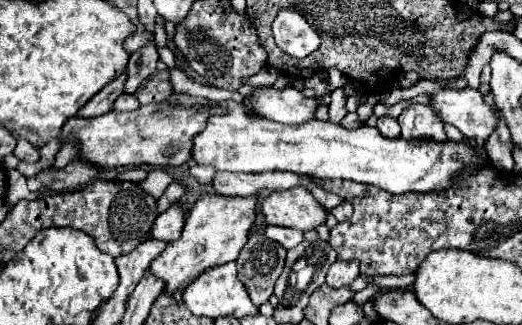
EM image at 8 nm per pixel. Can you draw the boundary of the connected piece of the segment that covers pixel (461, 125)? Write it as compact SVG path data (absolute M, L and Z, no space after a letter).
M471 87L463 91L439 91L433 95L431 105L445 123L455 125L467 139L487 141L499 123L499 115L493 107Z

